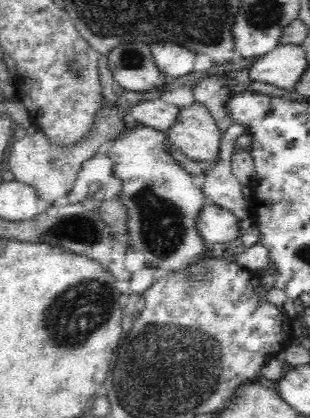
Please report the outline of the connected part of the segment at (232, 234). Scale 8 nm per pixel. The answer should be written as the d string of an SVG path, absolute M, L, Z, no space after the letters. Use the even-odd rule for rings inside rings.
M206 198L196 227L204 237L206 244L222 242L231 245L234 242L238 243L238 238L240 238L238 221L232 211L216 205L212 199Z

